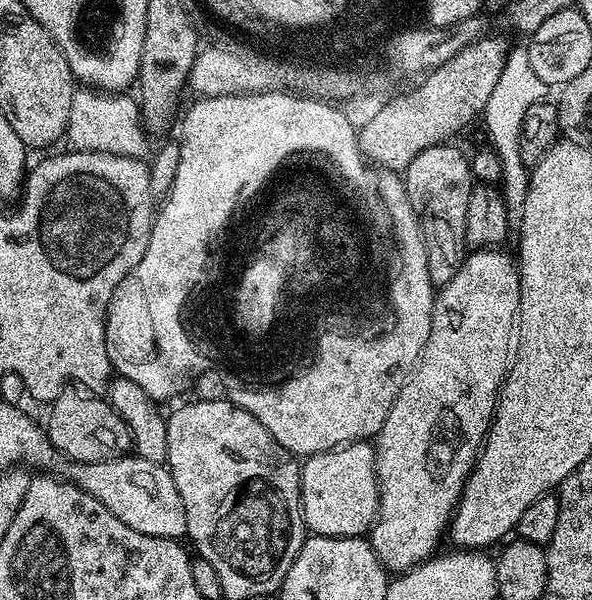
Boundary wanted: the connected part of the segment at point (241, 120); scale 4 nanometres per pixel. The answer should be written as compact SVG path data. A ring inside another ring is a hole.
M283 90L246 92L242 96L204 96L193 102L195 104L182 120L182 136L178 140L180 164L175 181L157 209L148 238L148 250L144 250L144 258L132 266L120 286L112 290L106 311L106 345L111 369L117 375L136 382L144 394L159 402L180 395L185 388L187 391L198 379L198 373L203 371L204 358L194 356L195 347L190 347L186 336L182 336L180 312L191 299L190 280L194 280L194 276L198 276L198 268L202 268L206 240L222 228L222 220L226 220L226 212L230 212L230 204L234 204L238 188L242 188L246 180L262 180L262 176L266 176L266 172L270 172L270 168L274 168L290 148L326 148L326 152L342 164L342 172L346 172L354 184L362 184L362 180L366 180L366 170L370 166L362 154L356 128L350 125L349 118L342 112L335 116L322 112L328 108L325 100Z

